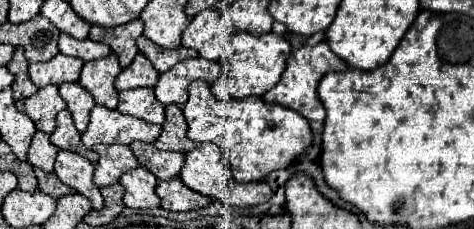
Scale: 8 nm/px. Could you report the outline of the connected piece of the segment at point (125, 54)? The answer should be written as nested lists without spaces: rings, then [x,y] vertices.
[[[134,19],[126,25],[106,29],[102,43],[106,43],[118,55],[122,67],[128,67],[132,63],[132,59],[136,57],[136,53],[138,53],[136,39],[140,35],[142,35],[142,21]]]

